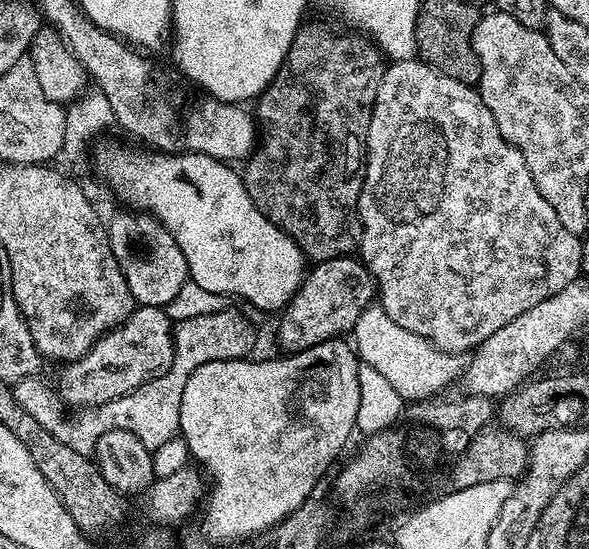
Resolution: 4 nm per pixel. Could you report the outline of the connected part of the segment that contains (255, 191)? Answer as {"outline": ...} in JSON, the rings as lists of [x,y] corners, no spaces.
{"outline":[[[314,20],[311,24],[310,21],[303,23],[302,27],[298,29],[297,34],[292,38],[292,46],[288,50],[284,62],[276,70],[270,85],[263,90],[256,101],[256,107],[258,107],[256,123],[260,129],[258,142],[254,146],[254,151],[246,157],[240,168],[244,190],[248,190],[248,198],[252,198],[256,210],[260,210],[260,214],[264,214],[264,218],[268,218],[268,222],[272,222],[277,228],[284,230],[284,234],[288,234],[288,238],[292,238],[292,242],[296,242],[296,246],[301,250],[303,257],[310,262],[327,260],[337,256],[348,256],[359,251],[362,243],[362,222],[358,218],[360,173],[364,168],[366,135],[376,102],[376,90],[380,86],[380,78],[386,73],[388,67],[381,50],[369,36],[357,30],[338,28],[333,28],[332,25],[325,24],[322,20]]]}

